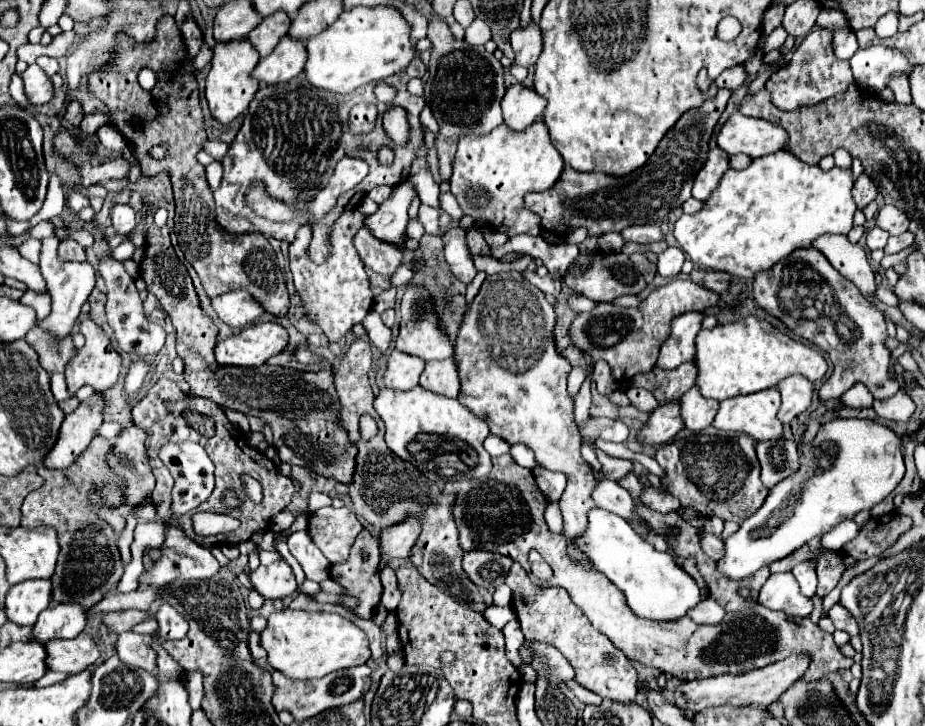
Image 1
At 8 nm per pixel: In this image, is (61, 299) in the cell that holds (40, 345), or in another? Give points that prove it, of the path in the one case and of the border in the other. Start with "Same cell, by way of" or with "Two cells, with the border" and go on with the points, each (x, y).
Two cells, with the border (37, 327), (42, 329), (43, 333), (48, 336), (48, 340), (51, 340), (52, 344), (55, 345), (61, 344), (71, 335)

